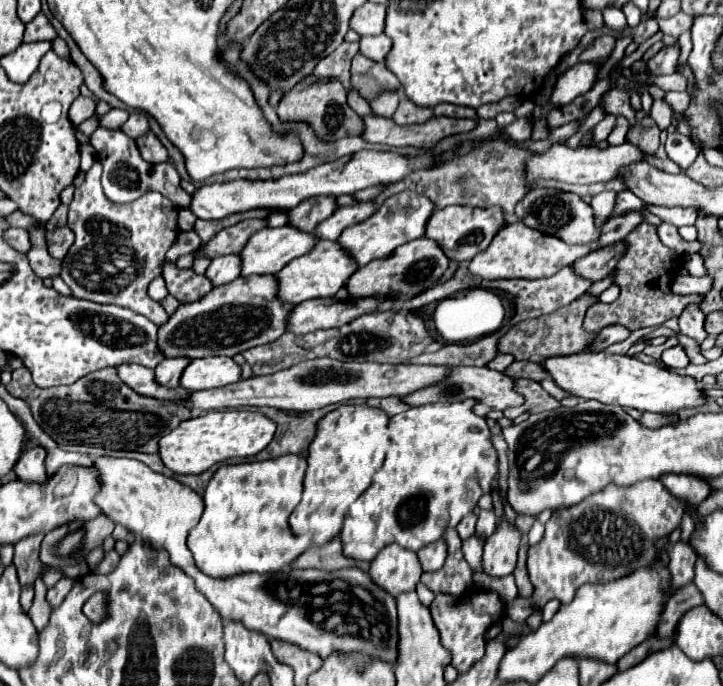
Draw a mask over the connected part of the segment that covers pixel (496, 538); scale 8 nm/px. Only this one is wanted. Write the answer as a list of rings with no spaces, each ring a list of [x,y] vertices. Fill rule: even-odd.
[[[506,516],[500,518],[496,530],[484,542],[484,572],[490,576],[506,576],[514,572],[522,532],[516,524],[510,524]]]

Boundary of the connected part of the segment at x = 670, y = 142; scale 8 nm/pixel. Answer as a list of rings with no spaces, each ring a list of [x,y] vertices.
[[[680,132],[668,134],[666,152],[668,152],[670,160],[678,162],[678,166],[680,166],[682,170],[686,170],[686,168],[694,162],[694,158],[698,156],[698,150],[696,150],[696,146],[692,144],[692,140],[690,140],[688,136],[680,134]]]

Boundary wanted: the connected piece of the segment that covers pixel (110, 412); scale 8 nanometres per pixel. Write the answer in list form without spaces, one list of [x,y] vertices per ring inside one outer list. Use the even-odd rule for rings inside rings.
[[[26,368],[12,372],[12,382],[6,386],[16,398],[28,402],[38,426],[64,450],[100,456],[106,450],[138,450],[158,452],[160,438],[190,418],[190,410],[166,400],[154,400],[134,394],[120,382],[114,368],[92,372],[72,386],[38,388]]]

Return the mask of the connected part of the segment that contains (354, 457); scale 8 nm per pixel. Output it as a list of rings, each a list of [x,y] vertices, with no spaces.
[[[342,404],[320,418],[316,424],[316,436],[308,448],[302,502],[290,516],[294,534],[312,532],[312,542],[320,546],[342,530],[350,504],[372,484],[372,476],[382,466],[386,452],[392,446],[388,422],[390,416],[382,408],[368,404]]]

